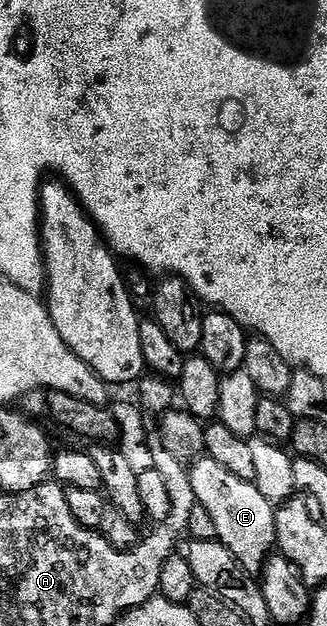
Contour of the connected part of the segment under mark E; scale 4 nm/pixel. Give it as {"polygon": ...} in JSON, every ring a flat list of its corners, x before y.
{"polygon":[[202,457,189,467,191,489,195,489,198,508,209,514,213,522,212,534,251,574,260,576,265,562,274,554,277,545,277,513,274,504,259,493,256,483,248,483,235,473,227,473,219,461]]}

